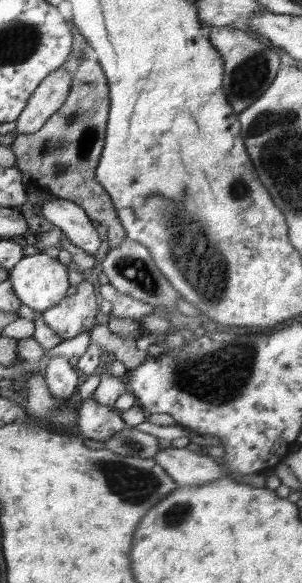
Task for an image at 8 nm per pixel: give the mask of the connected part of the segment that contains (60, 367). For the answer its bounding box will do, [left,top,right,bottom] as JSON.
[43,356,79,400]

